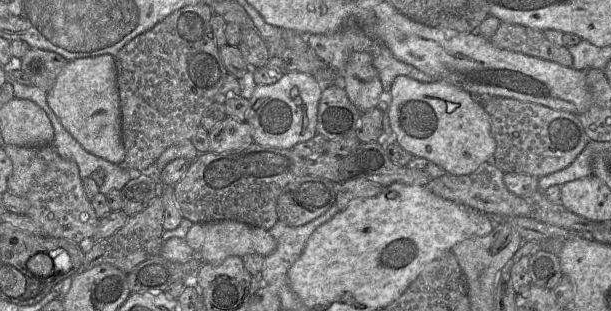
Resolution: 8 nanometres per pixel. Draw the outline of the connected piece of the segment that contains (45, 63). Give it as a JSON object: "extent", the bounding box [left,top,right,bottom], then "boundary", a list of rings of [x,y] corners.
{"extent":[19,49,68,92],"boundary":[[[30,49],[20,59],[19,67],[29,76],[33,86],[48,92],[68,61],[53,51]]]}

